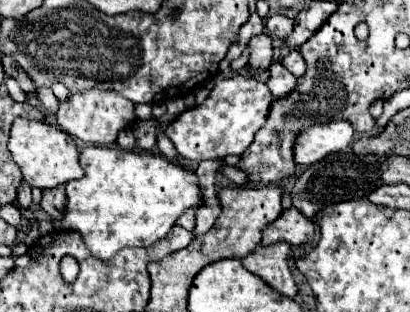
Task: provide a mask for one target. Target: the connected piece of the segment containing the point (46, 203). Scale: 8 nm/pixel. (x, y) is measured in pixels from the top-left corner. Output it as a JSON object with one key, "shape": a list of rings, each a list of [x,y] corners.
{"shape":[[[58,185],[54,189],[42,189],[42,201],[40,201],[42,209],[50,215],[50,217],[60,217],[62,209],[66,205],[66,195],[64,195],[64,185]]]}

